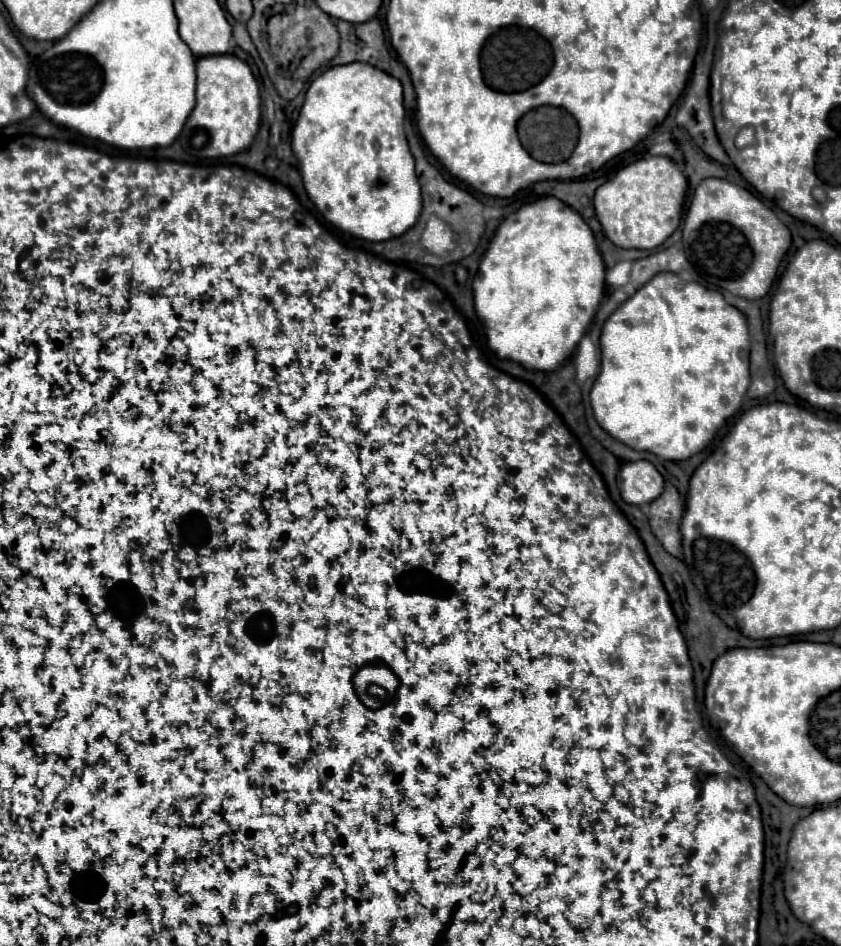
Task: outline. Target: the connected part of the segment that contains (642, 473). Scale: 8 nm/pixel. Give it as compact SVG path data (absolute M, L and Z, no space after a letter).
M648 460L626 462L618 474L620 494L628 504L648 504L662 494L664 478Z

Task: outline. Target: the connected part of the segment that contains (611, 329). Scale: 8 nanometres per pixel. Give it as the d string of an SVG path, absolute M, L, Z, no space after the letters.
M660 272L656 274L650 282L646 282L640 290L636 290L634 296L630 296L618 310L614 310L608 320L602 326L602 334L600 334L600 350L602 350L602 362L600 362L600 374L594 380L592 392L590 392L590 400L592 400L592 410L594 416L598 420L598 424L612 434L616 440L624 442L626 446L634 448L634 450L648 450L652 454L656 454L662 460L686 460L694 454L698 454L700 450L704 450L714 434L724 426L726 418L730 418L742 404L742 398L748 390L750 384L750 372L748 372L748 356L750 356L750 336L748 336L748 326L746 326L746 318L744 314L730 306L724 296L720 292L708 290L706 286L698 282L684 282L674 274L674 272Z

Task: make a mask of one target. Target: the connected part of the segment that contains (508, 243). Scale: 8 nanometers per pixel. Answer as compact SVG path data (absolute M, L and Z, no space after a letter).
M554 196L538 198L532 204L524 204L516 214L516 220L504 220L474 278L474 304L476 316L486 326L488 346L498 358L510 358L530 370L554 370L576 348L584 336L588 324L604 294L604 260L596 248L596 240L582 216Z

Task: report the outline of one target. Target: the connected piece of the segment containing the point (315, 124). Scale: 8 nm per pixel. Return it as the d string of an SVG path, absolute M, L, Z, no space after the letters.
M364 62L328 68L306 92L292 132L292 150L300 162L304 188L310 200L322 216L340 230L356 238L382 242L404 234L416 224L422 210L422 198L414 172L414 158L404 134L404 100L398 78Z

